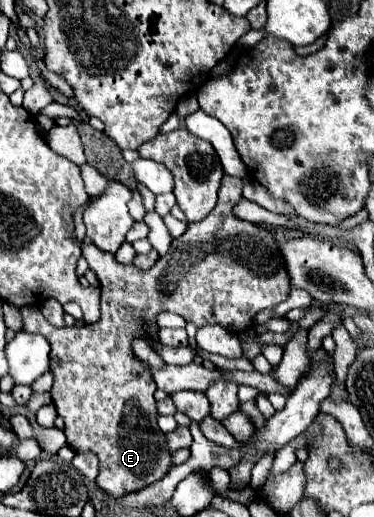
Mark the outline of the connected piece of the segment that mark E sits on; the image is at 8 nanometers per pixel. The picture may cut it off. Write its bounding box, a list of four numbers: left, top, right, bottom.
[21,175,291,497]

